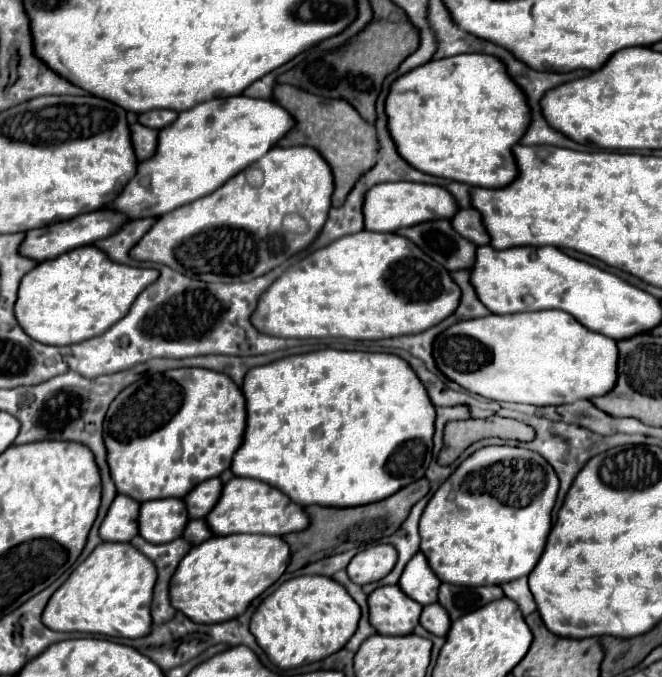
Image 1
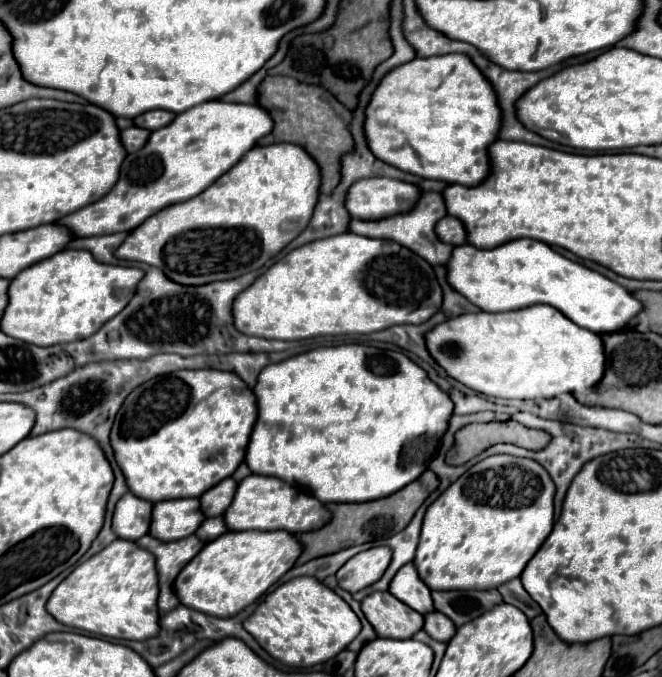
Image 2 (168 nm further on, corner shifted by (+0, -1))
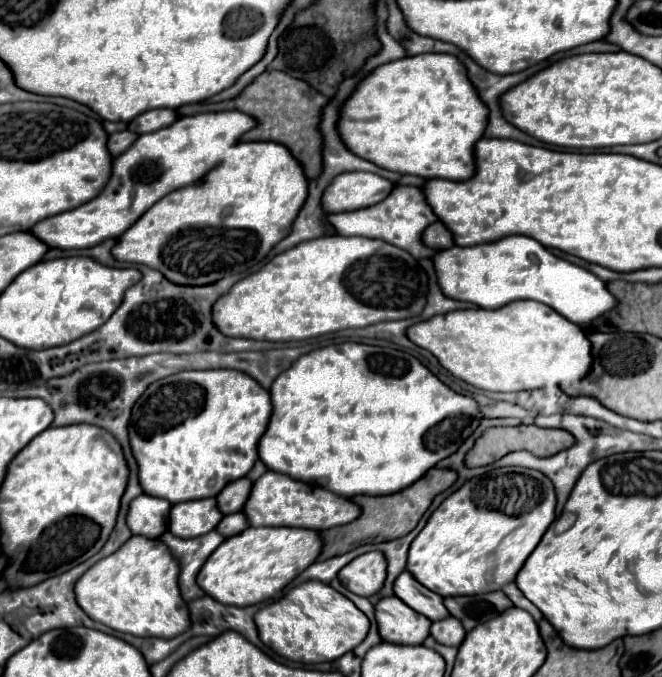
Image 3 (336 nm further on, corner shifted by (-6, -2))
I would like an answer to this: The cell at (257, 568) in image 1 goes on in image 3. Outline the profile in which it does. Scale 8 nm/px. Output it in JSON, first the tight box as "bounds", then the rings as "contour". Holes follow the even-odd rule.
{"bounds":[198,528,322,606],"contour":[[[246,528],[224,540],[198,572],[198,586],[220,604],[252,606],[272,598],[320,554],[322,540],[304,528]]]}

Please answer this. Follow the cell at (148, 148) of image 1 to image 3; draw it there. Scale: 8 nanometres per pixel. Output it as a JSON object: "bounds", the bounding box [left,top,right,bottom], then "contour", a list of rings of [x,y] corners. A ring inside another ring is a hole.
{"bounds":[108,130,136,156],"contour":[[[124,130],[124,132],[114,132],[110,134],[108,138],[108,148],[110,148],[110,154],[112,156],[118,156],[122,152],[126,152],[134,142],[136,142],[136,134],[130,132],[130,130]]]}

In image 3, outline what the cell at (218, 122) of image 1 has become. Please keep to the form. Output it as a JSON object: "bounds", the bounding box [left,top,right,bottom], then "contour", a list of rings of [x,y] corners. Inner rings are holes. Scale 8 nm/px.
{"bounds":[32,110,256,248],"contour":[[[224,110],[224,112],[204,112],[194,116],[180,116],[172,126],[164,130],[156,130],[152,134],[142,134],[134,146],[130,146],[124,154],[120,154],[112,164],[112,178],[108,186],[96,196],[96,200],[86,202],[84,206],[78,206],[76,210],[68,210],[64,214],[56,214],[56,218],[46,218],[44,222],[38,222],[32,228],[32,234],[46,242],[50,248],[92,248],[108,238],[120,238],[146,210],[150,210],[158,200],[162,200],[166,194],[180,190],[184,186],[196,184],[202,180],[210,170],[214,170],[224,158],[226,158],[226,146],[232,148],[240,142],[242,134],[256,128],[256,120],[248,114],[242,114],[238,110]]]}

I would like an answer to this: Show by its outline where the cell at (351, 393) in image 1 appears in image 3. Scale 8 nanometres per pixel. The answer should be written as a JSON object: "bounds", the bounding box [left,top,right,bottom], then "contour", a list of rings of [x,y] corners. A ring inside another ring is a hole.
{"bounds":[258,342,480,498],"contour":[[[344,342],[336,346],[326,346],[312,350],[304,356],[300,356],[288,370],[284,370],[276,380],[274,380],[274,392],[270,388],[272,396],[272,418],[268,424],[268,430],[264,432],[260,444],[258,444],[258,456],[260,460],[274,472],[282,472],[290,478],[304,480],[310,484],[318,484],[342,498],[352,498],[358,494],[370,494],[370,496],[386,496],[386,494],[396,494],[416,480],[420,480],[430,468],[434,468],[440,460],[448,458],[452,452],[460,448],[460,444],[472,434],[472,430],[478,426],[480,412],[478,406],[472,398],[456,394],[450,390],[446,384],[442,384],[426,366],[422,366],[412,354],[396,350],[396,348],[380,348],[380,346],[366,346],[366,344],[356,344],[356,342]]]}

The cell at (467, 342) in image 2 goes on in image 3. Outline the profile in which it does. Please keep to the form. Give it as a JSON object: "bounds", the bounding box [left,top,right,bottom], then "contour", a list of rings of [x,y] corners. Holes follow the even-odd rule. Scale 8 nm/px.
{"bounds":[408,300,592,392],"contour":[[[534,300],[512,302],[500,310],[468,308],[454,310],[444,316],[434,316],[426,322],[410,326],[408,338],[414,344],[432,352],[452,376],[488,392],[522,392],[546,388],[548,384],[578,382],[588,374],[588,370],[592,370],[592,344],[588,342],[584,330],[568,322],[550,306],[544,306]]]}

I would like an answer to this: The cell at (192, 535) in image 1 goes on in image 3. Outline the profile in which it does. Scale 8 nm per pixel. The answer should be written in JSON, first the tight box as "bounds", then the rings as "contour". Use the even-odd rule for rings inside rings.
{"bounds":[216,512,248,538],"contour":[[[236,512],[236,514],[228,514],[220,520],[220,524],[216,526],[216,532],[222,534],[224,538],[230,538],[242,530],[248,528],[248,520],[244,520],[244,514],[242,512]]]}

